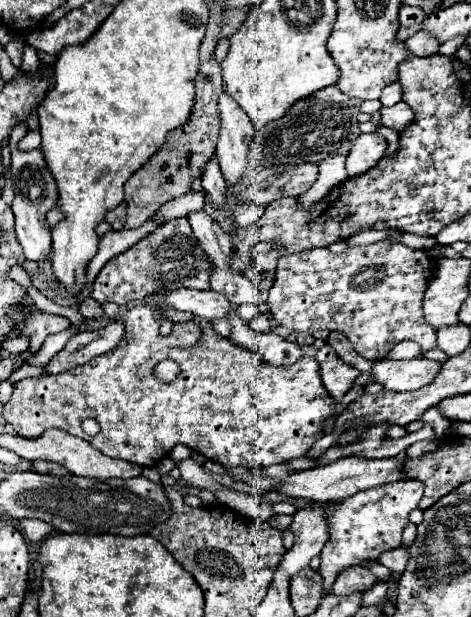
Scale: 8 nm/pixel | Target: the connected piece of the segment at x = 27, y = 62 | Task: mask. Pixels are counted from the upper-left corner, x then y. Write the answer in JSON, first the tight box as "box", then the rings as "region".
{"box":[20,40,40,72],"region":[[[24,40],[24,54],[22,54],[22,66],[20,66],[22,72],[32,72],[38,68],[38,64],[40,64],[38,52],[34,50],[34,46],[28,46]]]}

